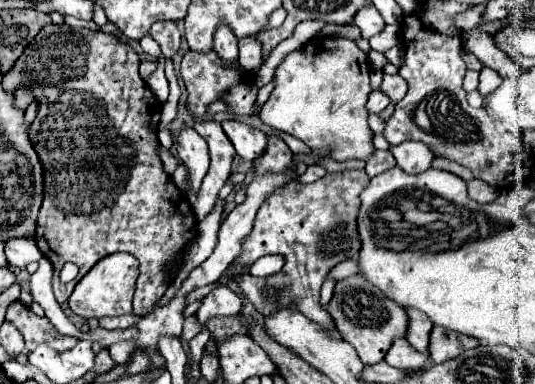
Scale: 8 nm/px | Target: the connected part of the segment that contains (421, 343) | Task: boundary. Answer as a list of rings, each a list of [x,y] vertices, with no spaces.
[[[408,310],[410,316],[410,326],[408,326],[408,336],[406,340],[410,346],[422,354],[428,354],[428,342],[430,342],[430,332],[432,332],[432,320],[426,318],[426,314],[420,314],[416,310]]]

